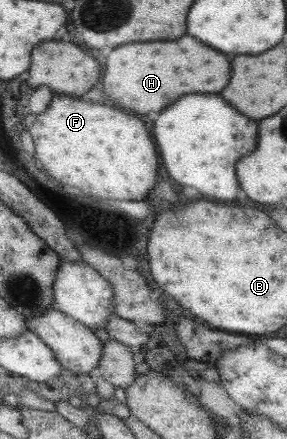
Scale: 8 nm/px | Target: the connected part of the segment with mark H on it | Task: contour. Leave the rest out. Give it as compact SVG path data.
M185 34L171 42L155 40L145 44L117 46L105 58L101 84L105 94L111 96L115 102L119 102L123 108L129 108L137 114L147 114L163 110L181 94L193 94L193 92L217 94L221 92L221 88L225 88L229 76L231 76L231 64L225 54Z

